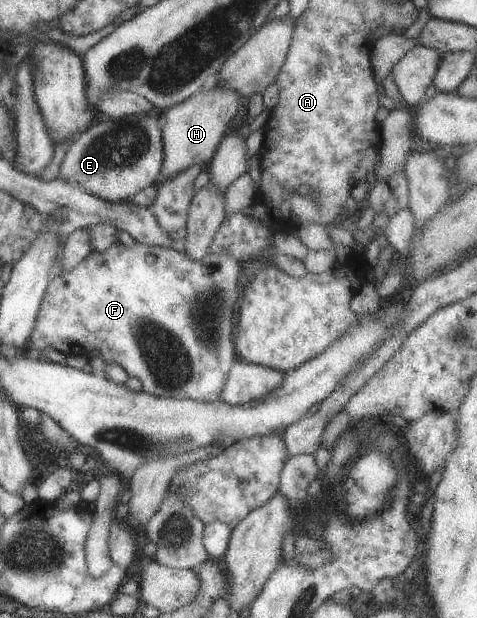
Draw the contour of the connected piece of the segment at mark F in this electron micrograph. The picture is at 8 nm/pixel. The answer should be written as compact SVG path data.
M114 242L104 252L91 251L74 268L70 268L64 274L55 275L48 282L32 331L28 336L28 344L32 349L41 350L50 347L64 355L81 355L88 359L93 355L100 356L104 363L114 362L114 364L118 364L128 374L128 377L136 377L141 383L141 391L152 396L172 396L172 398L182 398L182 400L216 402L219 400L218 389L223 386L227 373L235 364L232 326L234 326L234 302L240 294L238 265L236 258L232 258L228 254L218 254L218 252L210 252L200 260L192 260L192 258L188 258L188 256L184 256L184 254L178 253L169 247L144 246L144 244L138 244L138 242L134 242L132 246L125 246L122 243Z

